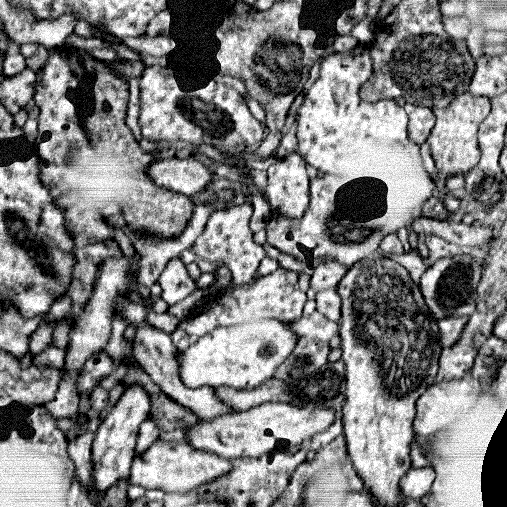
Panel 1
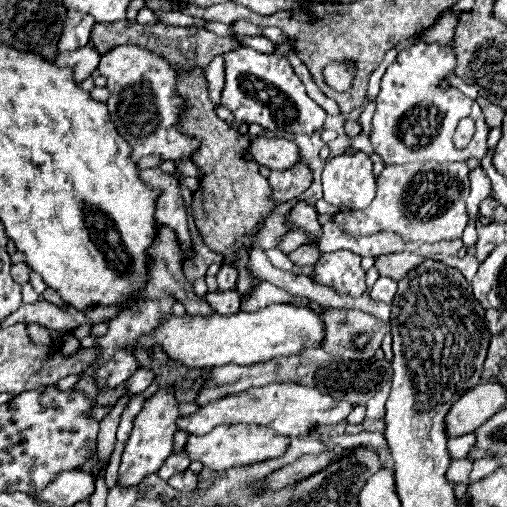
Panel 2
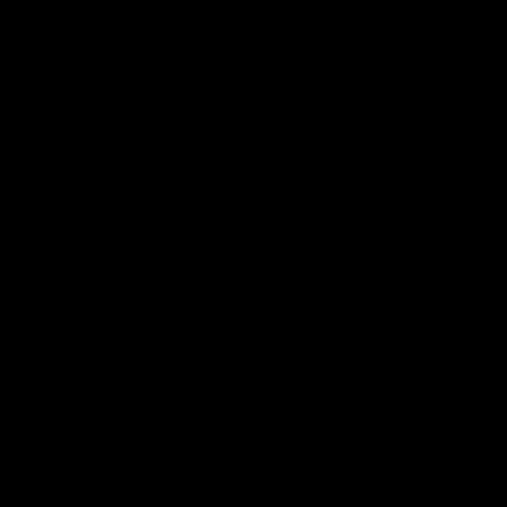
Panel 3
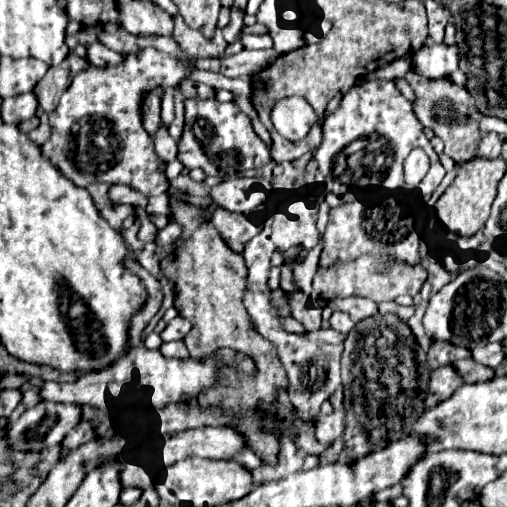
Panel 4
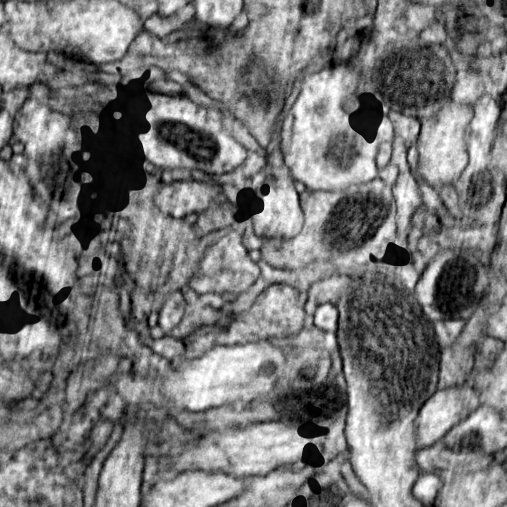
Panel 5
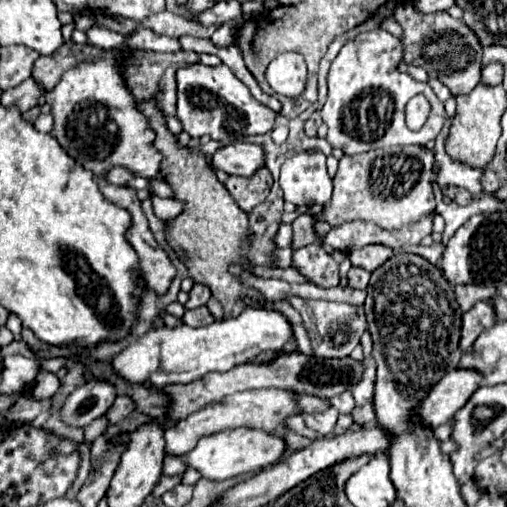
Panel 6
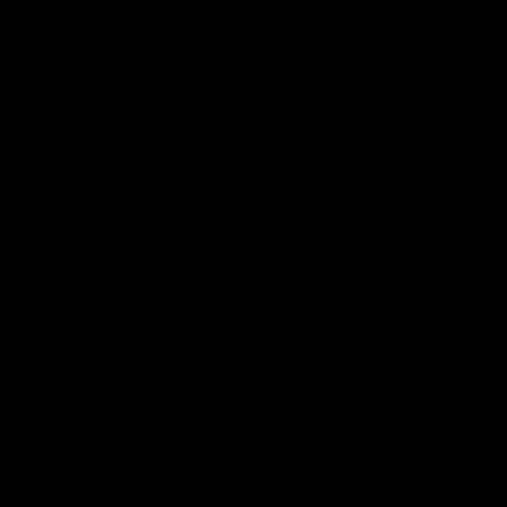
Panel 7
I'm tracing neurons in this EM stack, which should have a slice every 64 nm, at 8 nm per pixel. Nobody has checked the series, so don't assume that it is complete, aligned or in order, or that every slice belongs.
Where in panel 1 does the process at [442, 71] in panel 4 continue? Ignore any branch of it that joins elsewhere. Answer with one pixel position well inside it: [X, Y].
[454, 8]

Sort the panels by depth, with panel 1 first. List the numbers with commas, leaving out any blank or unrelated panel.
1, 5, 2, 6, 4

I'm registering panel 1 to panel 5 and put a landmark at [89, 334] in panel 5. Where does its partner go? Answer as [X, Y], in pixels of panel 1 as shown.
[91, 304]

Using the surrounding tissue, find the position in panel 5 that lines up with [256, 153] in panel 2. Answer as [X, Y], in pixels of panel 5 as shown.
[181, 198]

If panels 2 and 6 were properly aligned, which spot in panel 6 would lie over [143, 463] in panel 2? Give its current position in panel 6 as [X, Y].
[138, 483]

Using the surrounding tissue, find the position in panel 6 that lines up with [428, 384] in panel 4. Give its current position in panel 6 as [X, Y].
[455, 326]

